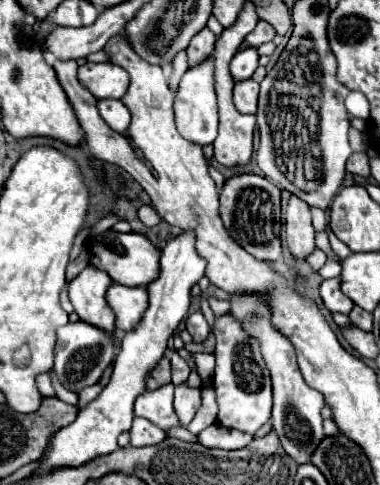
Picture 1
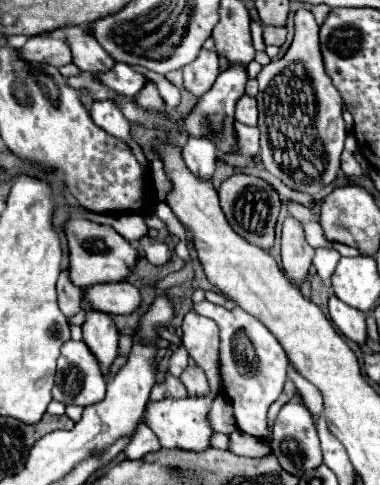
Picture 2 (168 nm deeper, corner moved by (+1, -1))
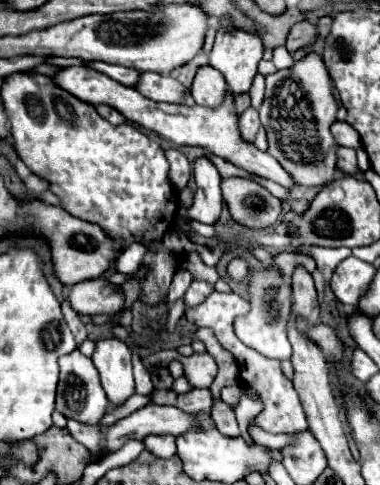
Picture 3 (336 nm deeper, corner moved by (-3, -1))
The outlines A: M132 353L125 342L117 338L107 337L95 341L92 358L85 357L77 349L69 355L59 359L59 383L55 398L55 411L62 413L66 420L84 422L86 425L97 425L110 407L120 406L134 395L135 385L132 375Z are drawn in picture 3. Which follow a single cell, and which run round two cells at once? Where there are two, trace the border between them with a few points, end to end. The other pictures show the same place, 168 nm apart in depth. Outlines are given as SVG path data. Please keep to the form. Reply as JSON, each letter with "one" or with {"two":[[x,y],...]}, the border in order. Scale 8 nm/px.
{"A":{"two":[[91,358],[99,376],[99,384],[110,406]]}}

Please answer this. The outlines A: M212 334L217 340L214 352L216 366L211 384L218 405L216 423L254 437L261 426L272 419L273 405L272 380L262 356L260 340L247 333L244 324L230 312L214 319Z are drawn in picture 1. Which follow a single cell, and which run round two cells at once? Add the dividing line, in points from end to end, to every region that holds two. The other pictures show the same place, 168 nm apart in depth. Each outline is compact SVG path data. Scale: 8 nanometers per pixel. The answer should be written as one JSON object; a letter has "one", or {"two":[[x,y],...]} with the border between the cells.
{"A":"one"}

